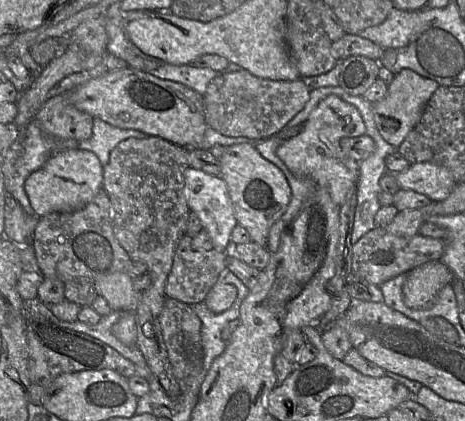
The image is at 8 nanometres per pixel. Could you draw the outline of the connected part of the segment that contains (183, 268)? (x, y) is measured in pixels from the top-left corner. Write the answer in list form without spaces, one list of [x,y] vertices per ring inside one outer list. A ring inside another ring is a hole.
[[[187,234],[183,235],[175,250],[172,268],[166,280],[166,296],[189,305],[204,302],[220,273],[227,269],[227,256],[227,253],[215,249],[196,250],[192,247],[192,237]]]

